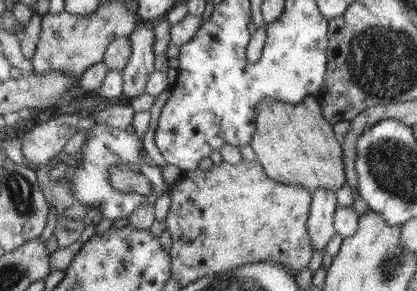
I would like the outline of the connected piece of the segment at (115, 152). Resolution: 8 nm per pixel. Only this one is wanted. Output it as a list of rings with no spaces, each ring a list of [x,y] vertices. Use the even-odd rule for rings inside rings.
[[[94,123],[94,126],[87,131],[89,134],[86,147],[80,150],[80,165],[75,168],[72,176],[73,195],[85,205],[96,206],[99,213],[97,219],[106,217],[114,222],[118,219],[128,218],[135,208],[140,205],[152,205],[156,202],[158,196],[163,195],[168,185],[162,177],[160,166],[150,166],[144,162],[141,152],[144,150],[144,142],[136,133],[129,134],[125,129],[113,128],[107,124]],[[120,165],[139,165],[141,173],[151,182],[153,191],[148,193],[152,198],[130,198],[127,192],[118,192],[113,186],[110,186],[108,178],[108,169],[112,166]]]

